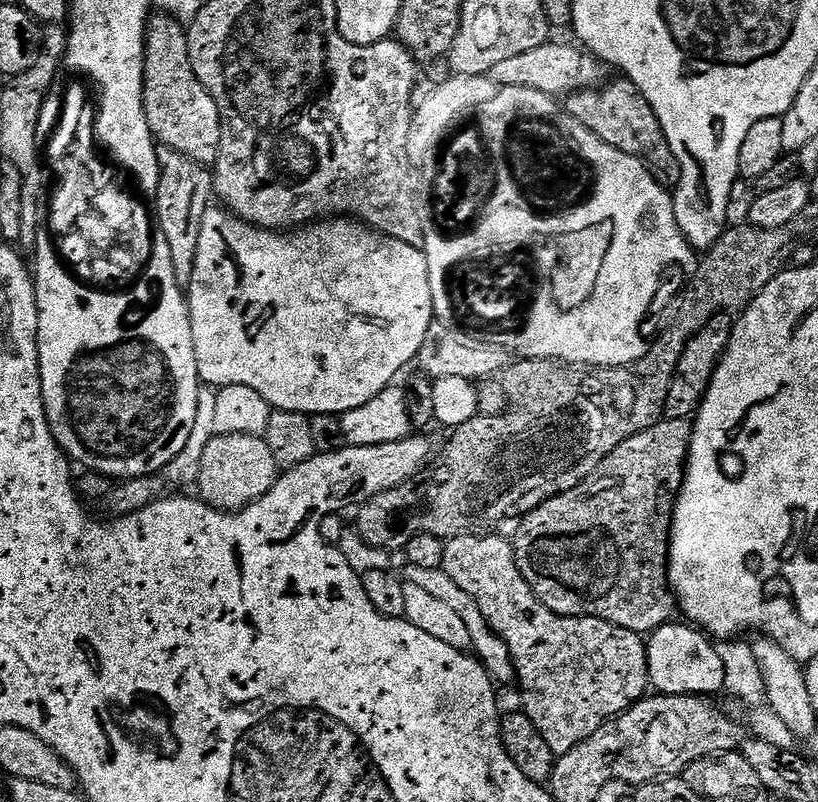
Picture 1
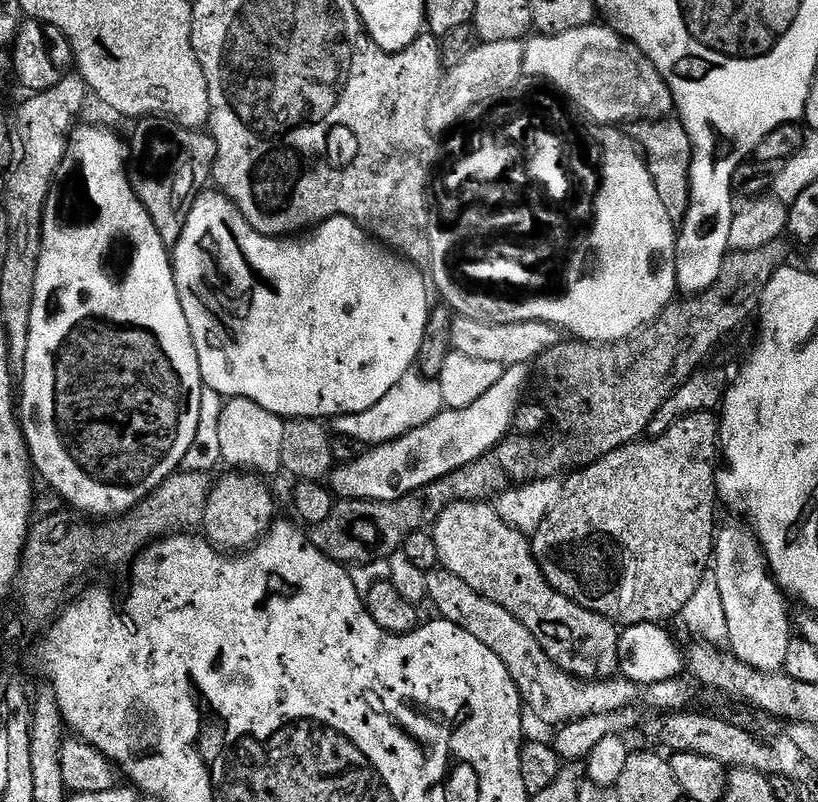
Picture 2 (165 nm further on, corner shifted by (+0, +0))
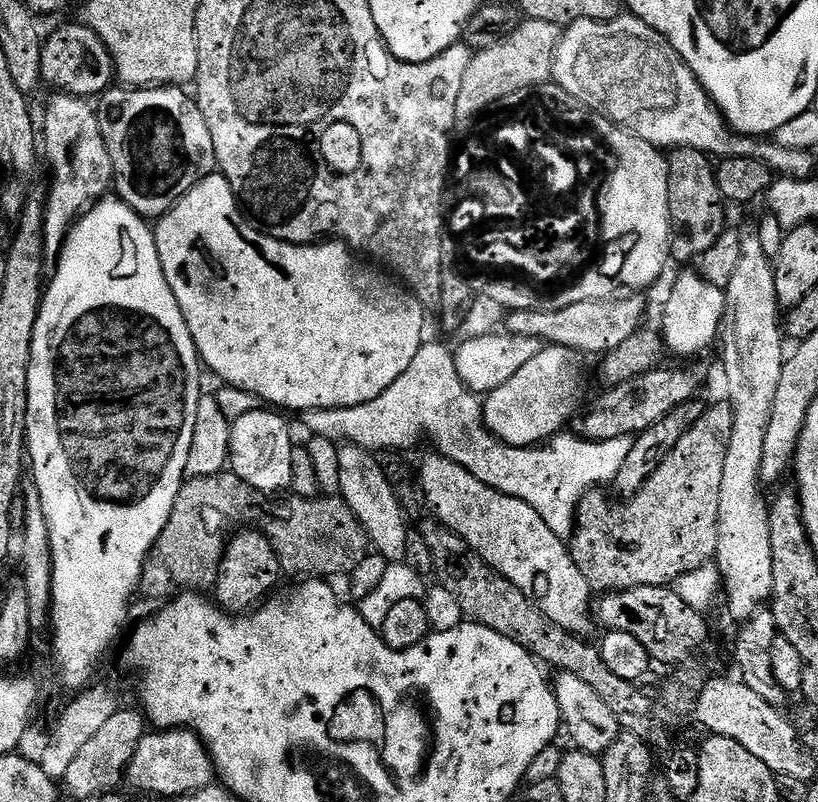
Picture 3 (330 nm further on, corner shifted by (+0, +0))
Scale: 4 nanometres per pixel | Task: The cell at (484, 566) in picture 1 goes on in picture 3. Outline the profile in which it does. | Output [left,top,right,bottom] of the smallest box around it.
[420,454,594,637]

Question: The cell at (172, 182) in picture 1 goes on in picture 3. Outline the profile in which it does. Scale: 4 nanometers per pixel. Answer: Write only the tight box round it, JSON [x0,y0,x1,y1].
[98,86,217,218]

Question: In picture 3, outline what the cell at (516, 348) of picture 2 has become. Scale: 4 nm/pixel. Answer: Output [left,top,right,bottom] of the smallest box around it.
[507,294,644,357]

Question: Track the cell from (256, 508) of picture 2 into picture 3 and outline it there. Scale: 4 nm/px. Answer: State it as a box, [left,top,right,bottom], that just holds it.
[214,530,282,614]

